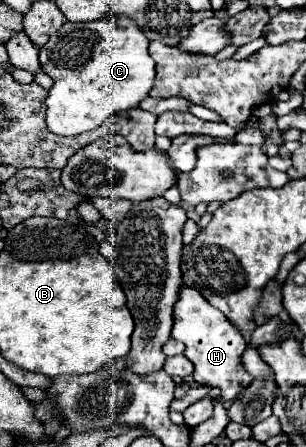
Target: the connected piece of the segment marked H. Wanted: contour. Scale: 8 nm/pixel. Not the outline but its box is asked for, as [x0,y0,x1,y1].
[172,285,252,401]

